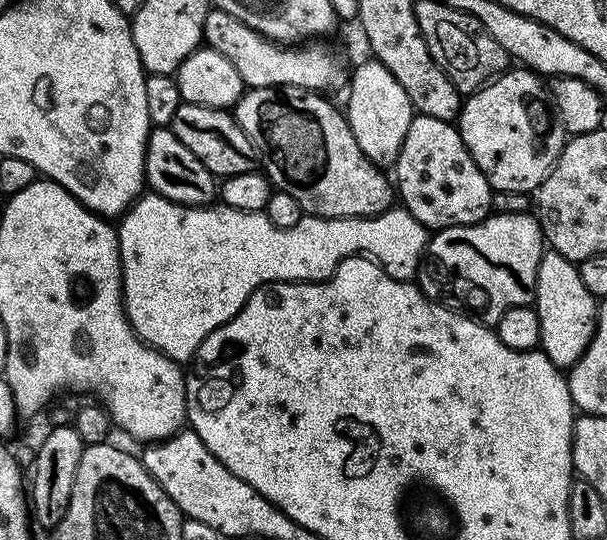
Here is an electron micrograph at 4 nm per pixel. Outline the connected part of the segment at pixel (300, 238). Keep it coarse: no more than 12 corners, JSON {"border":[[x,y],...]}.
{"border":[[143,194],[117,225],[134,332],[193,361],[262,284],[359,254],[410,282],[401,206],[281,228]]}

